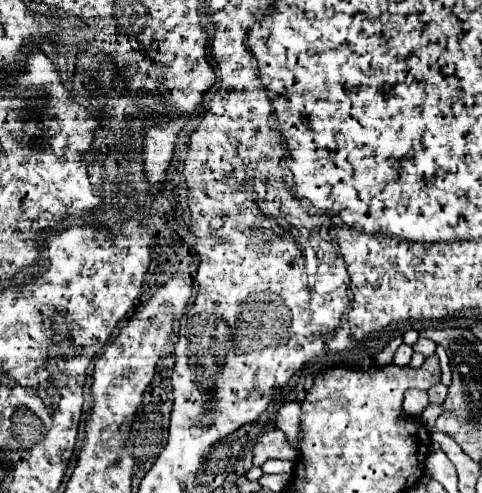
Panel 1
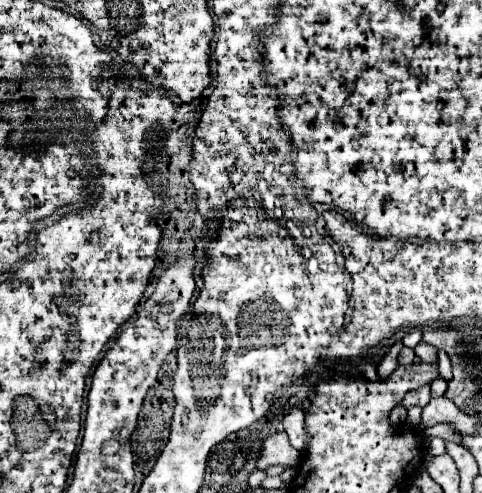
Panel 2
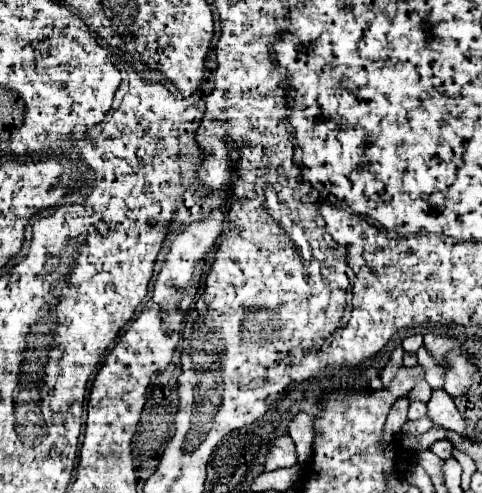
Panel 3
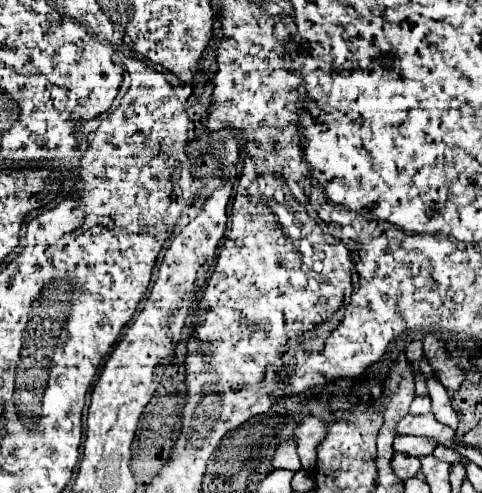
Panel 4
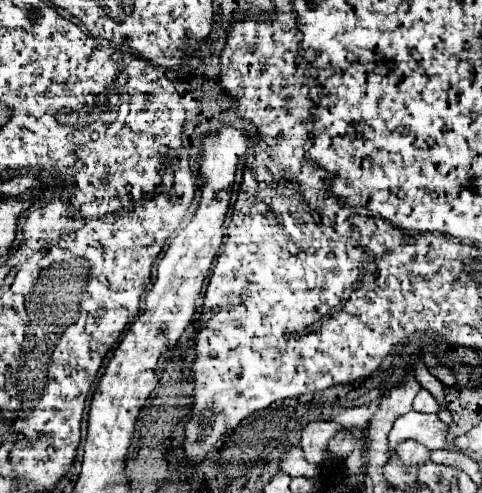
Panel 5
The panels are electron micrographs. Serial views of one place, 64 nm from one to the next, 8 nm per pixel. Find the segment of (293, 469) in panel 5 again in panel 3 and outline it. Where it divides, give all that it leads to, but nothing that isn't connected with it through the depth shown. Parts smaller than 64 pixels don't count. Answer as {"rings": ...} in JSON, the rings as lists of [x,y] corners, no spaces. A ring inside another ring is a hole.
{"rings":[[[282,436],[278,440],[274,440],[270,452],[268,452],[268,460],[266,460],[266,470],[278,470],[278,468],[290,468],[296,466],[296,448],[290,436]]]}

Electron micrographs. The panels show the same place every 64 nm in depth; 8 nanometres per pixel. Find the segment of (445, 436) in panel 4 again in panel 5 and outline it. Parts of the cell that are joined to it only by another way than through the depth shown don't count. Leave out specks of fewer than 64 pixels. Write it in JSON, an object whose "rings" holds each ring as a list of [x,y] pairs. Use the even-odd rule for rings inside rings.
{"rings":[[[412,410],[400,416],[392,426],[390,436],[388,436],[388,442],[390,442],[388,458],[396,456],[396,446],[404,440],[416,440],[430,450],[446,448],[444,444],[446,432],[448,432],[448,424],[444,424],[438,418],[438,414],[420,414]]]}

